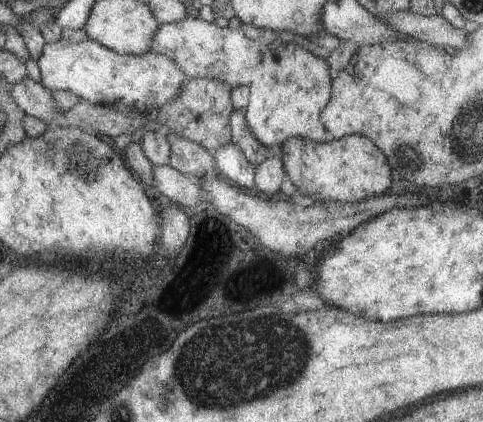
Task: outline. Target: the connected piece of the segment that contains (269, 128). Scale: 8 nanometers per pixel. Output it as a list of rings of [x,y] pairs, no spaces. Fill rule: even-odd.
[[[276,42],[264,48],[262,62],[249,84],[249,105],[246,108],[246,120],[250,132],[260,144],[280,153],[280,148],[290,136],[308,138],[314,142],[325,142],[333,139],[332,134],[321,121],[322,110],[332,98],[330,66],[327,60],[316,56],[310,50],[296,43]]]

